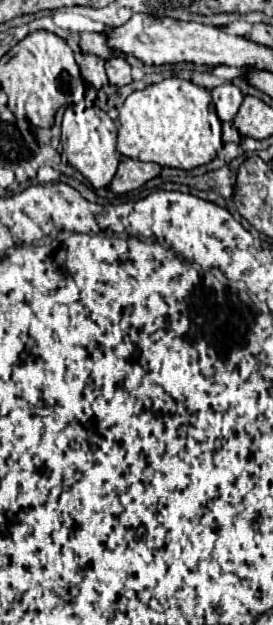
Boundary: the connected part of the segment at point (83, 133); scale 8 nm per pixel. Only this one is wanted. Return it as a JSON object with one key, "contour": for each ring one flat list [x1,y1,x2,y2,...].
{"contour":[[96,105,86,107,84,111,74,111,73,107,67,107,62,119,61,137,60,143,68,163,78,169,94,189,106,187,112,181,120,163,120,153,116,151,116,125,106,111]]}

